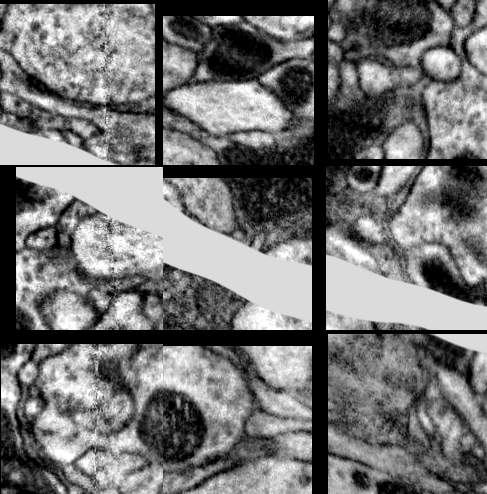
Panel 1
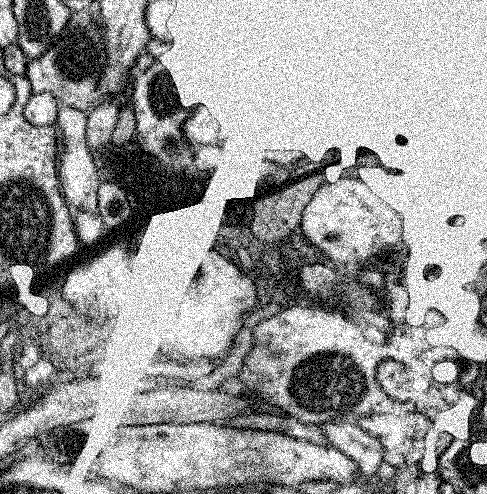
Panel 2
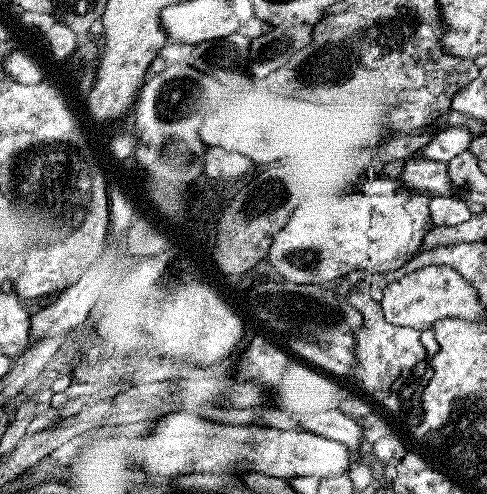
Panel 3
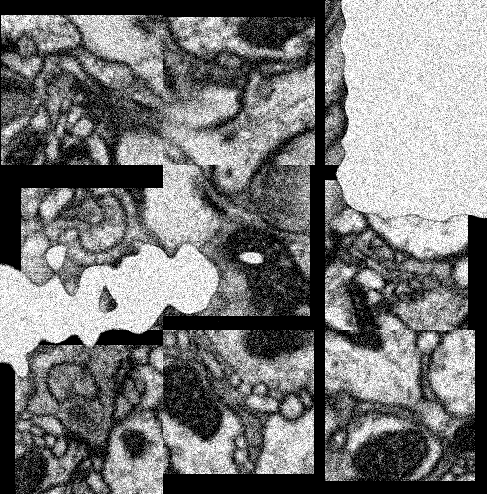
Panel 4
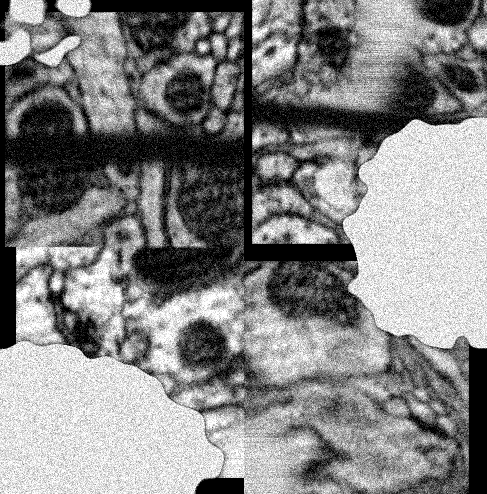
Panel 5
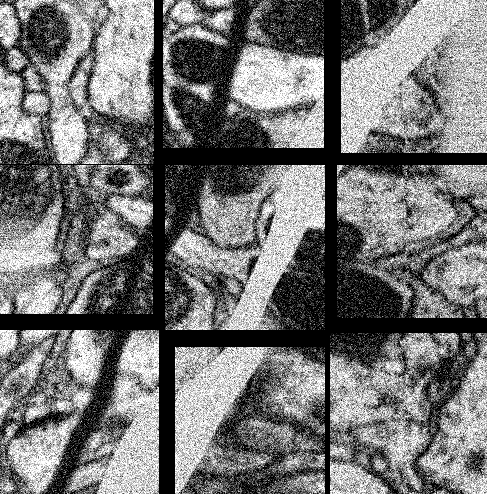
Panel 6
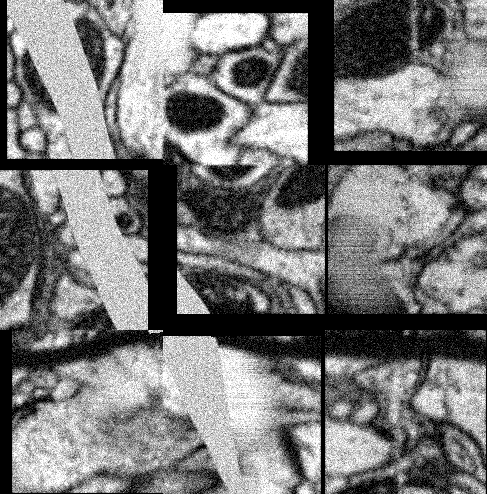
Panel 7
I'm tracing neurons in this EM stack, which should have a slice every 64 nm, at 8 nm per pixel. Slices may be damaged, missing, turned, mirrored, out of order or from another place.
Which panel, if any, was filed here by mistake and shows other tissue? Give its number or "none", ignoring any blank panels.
4

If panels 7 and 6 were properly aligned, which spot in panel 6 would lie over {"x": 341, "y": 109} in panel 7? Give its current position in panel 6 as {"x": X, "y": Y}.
{"x": 280, "y": 81}

